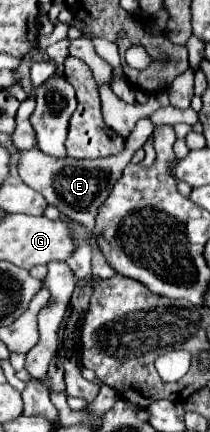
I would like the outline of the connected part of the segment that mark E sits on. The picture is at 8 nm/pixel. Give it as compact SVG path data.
M143 117L137 121L127 147L111 157L105 159L69 159L69 157L47 157L43 151L39 149L31 149L31 151L23 151L21 153L21 161L19 161L19 175L23 179L23 183L27 183L31 189L39 191L49 205L57 207L61 215L65 215L67 219L71 219L73 223L79 223L81 227L87 229L89 233L89 245L93 249L93 273L101 279L109 279L115 271L107 265L107 261L103 261L103 255L99 253L99 245L95 241L93 229L95 229L95 217L99 213L99 205L103 205L103 201L109 197L115 181L121 177L123 169L129 165L133 153L151 137L153 133L153 123L149 117Z

